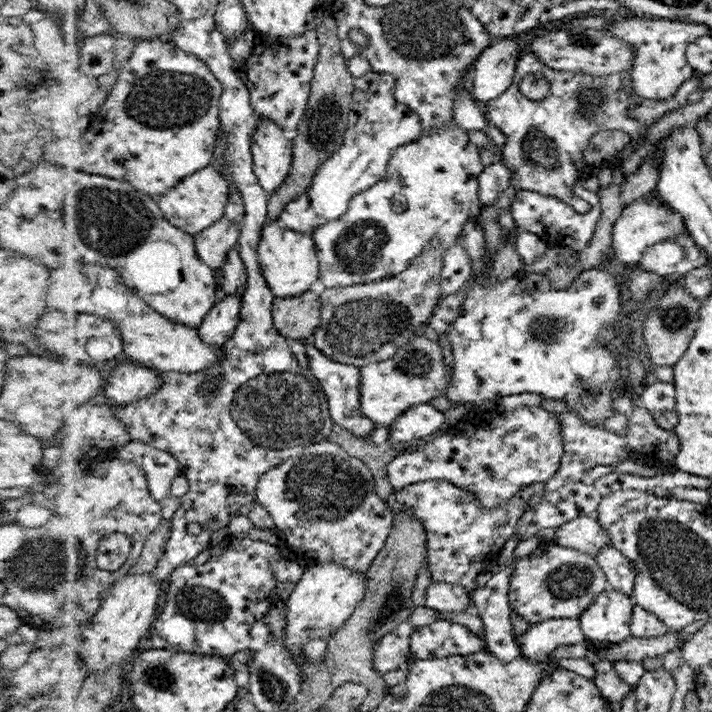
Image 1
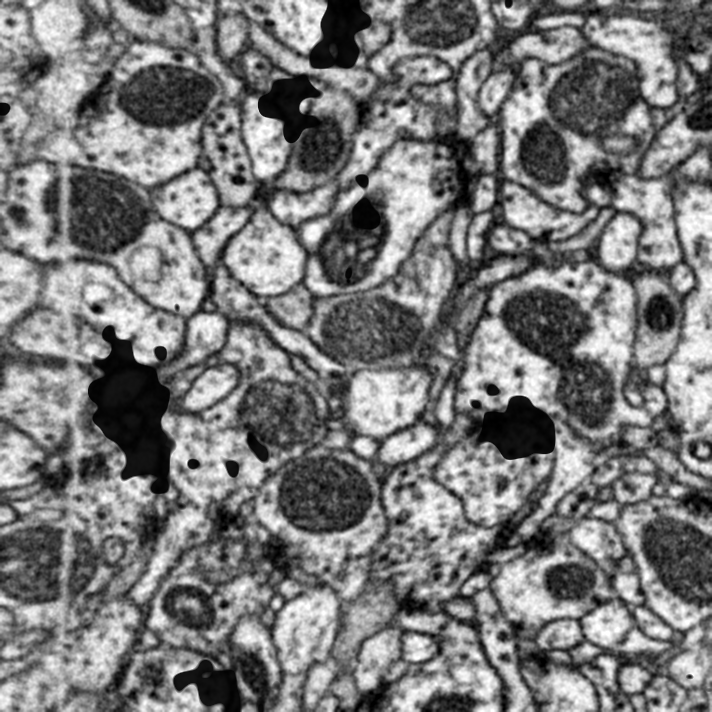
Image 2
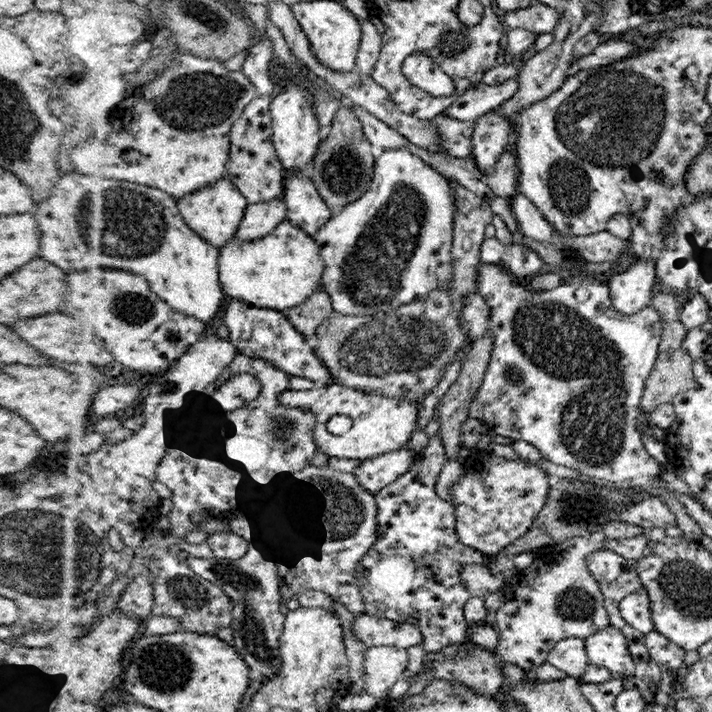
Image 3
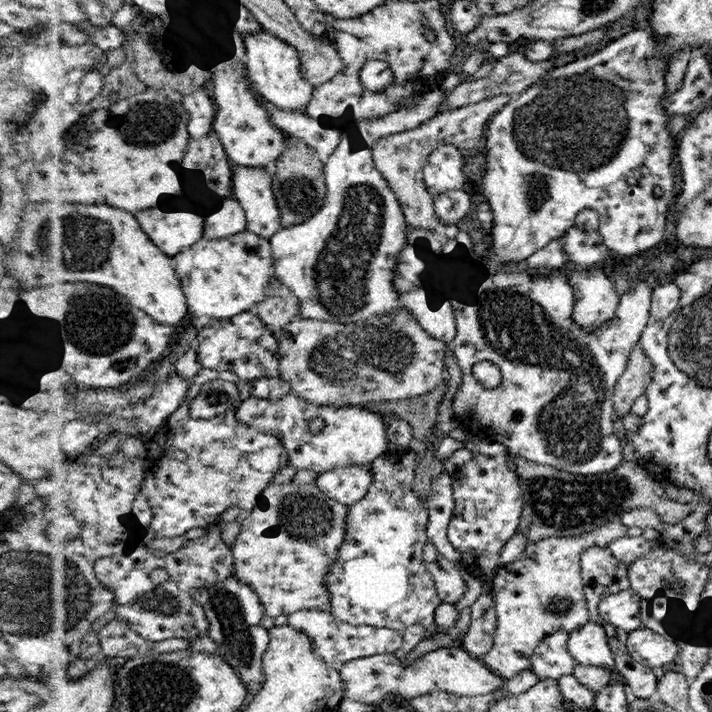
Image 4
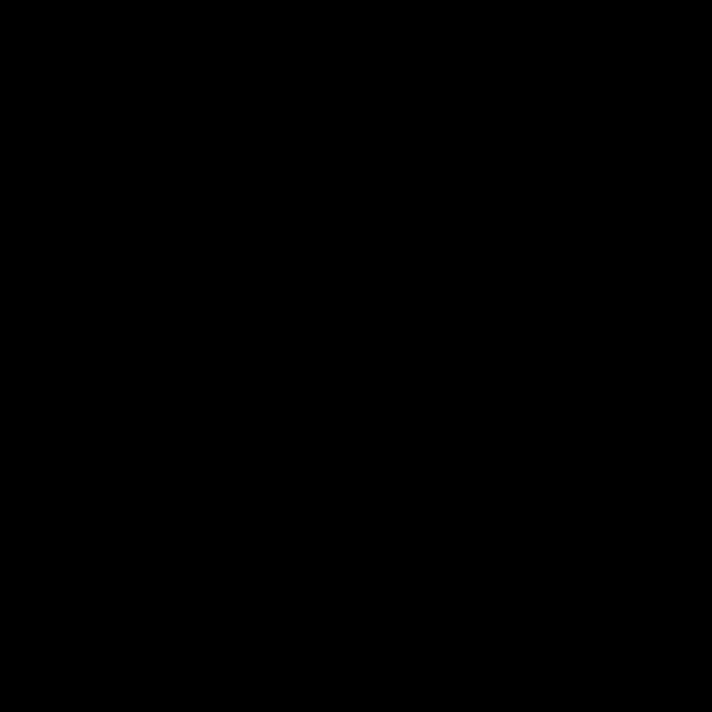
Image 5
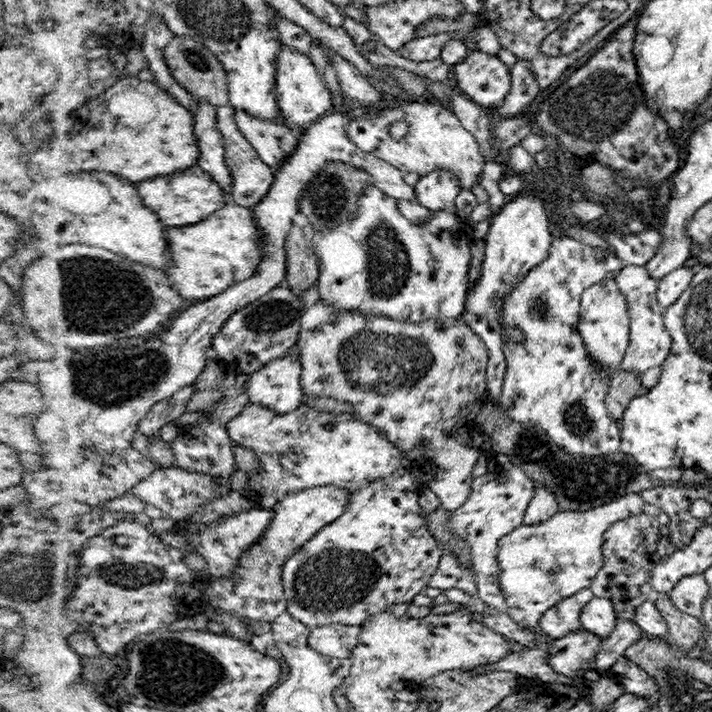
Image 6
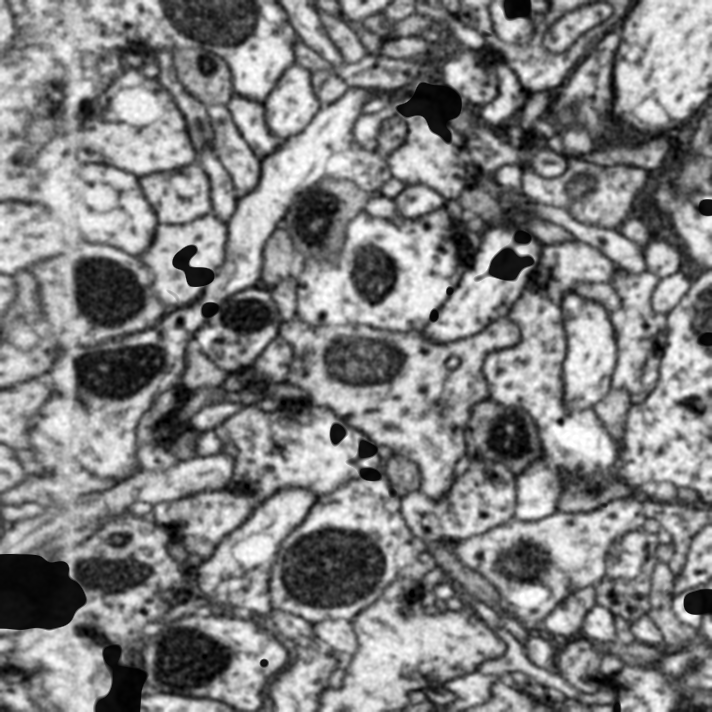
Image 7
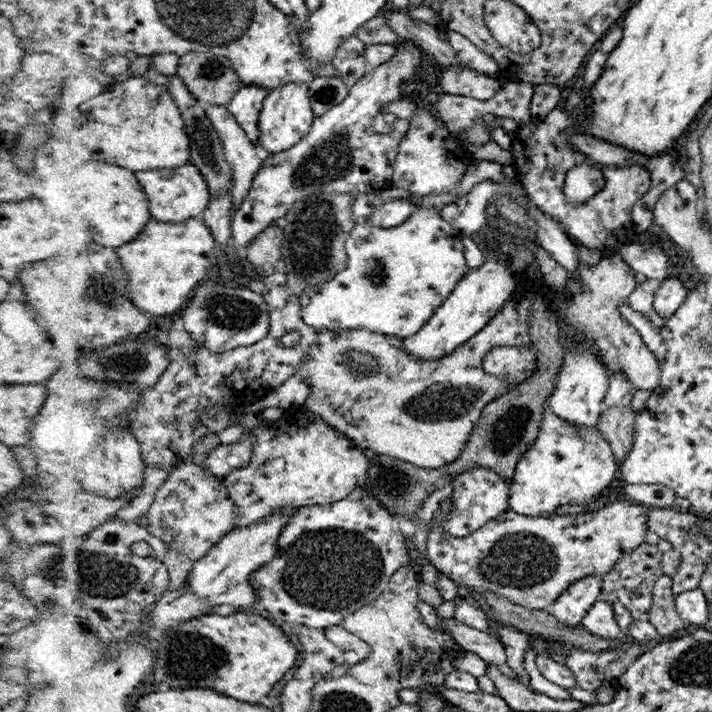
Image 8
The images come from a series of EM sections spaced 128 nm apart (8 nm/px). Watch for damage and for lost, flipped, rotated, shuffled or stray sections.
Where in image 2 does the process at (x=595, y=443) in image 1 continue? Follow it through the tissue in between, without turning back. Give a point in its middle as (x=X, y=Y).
(x=574, y=457)

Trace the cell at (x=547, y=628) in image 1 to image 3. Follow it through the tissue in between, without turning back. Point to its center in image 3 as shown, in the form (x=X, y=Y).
(x=570, y=655)

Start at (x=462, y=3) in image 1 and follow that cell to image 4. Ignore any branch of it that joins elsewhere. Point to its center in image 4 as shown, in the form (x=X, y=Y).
(x=394, y=33)

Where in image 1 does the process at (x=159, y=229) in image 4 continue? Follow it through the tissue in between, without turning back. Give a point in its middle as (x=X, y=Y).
(x=202, y=200)

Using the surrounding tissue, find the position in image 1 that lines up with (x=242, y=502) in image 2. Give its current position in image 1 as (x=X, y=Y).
(x=242, y=498)

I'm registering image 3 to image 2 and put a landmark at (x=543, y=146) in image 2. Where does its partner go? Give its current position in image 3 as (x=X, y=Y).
(x=563, y=168)

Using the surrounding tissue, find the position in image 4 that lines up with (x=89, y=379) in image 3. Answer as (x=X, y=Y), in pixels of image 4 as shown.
(x=64, y=408)

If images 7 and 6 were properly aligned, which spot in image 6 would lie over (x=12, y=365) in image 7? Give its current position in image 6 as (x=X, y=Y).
(x=5, y=366)

